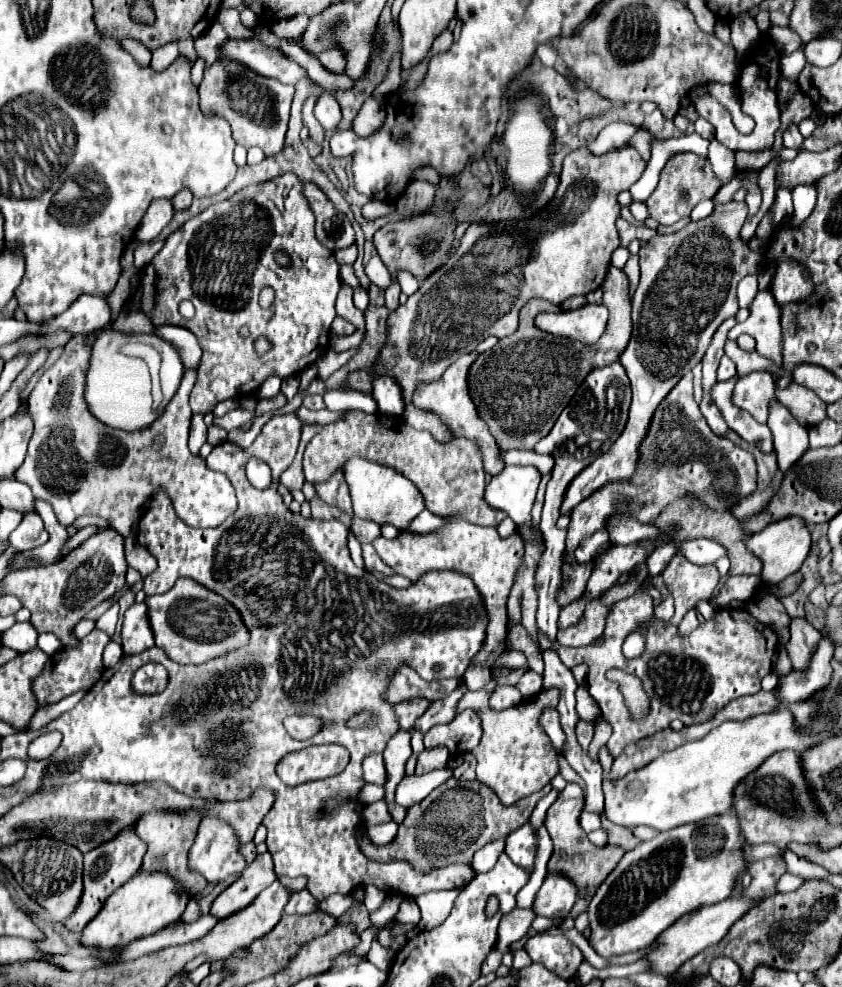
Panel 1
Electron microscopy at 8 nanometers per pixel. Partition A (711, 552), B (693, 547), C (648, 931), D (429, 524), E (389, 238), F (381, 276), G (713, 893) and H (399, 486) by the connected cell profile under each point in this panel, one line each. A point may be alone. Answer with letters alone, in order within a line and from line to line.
A B
C G
D
E
F
H

